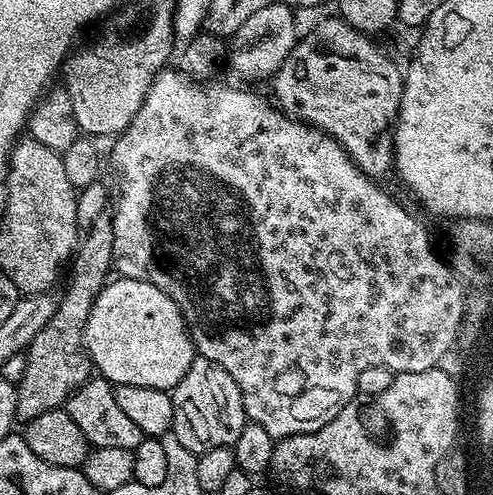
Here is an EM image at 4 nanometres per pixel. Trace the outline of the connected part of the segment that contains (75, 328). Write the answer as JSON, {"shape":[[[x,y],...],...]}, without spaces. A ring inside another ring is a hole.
{"shape":[[[106,209],[88,230],[83,231],[78,245],[70,259],[72,279],[59,295],[56,311],[46,328],[34,336],[26,351],[26,372],[16,386],[16,418],[27,420],[42,416],[42,412],[61,409],[68,398],[82,383],[93,377],[94,367],[88,350],[84,347],[84,329],[90,320],[94,300],[106,285],[106,279],[113,269],[114,224],[112,210]],[[105,277],[105,278],[104,278]]]}

